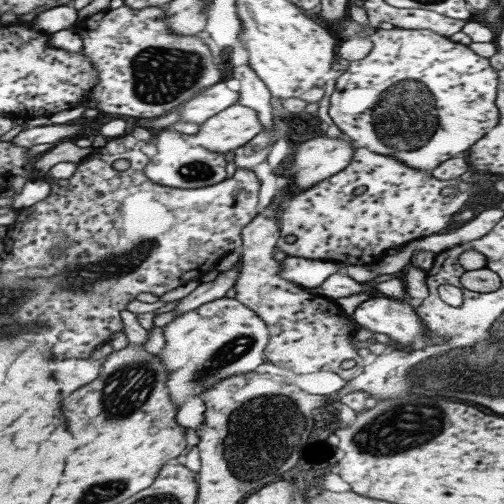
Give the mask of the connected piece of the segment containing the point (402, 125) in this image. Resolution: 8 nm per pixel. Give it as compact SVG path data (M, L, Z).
M392 27L389 30L383 30L377 28L369 34L368 38L371 40L371 44L373 44L371 51L359 60L348 61L347 67L344 67L338 73L334 85L335 89L328 100L327 116L331 118L331 122L333 122L337 129L354 143L355 147L369 149L369 152L375 152L375 154L381 154L381 156L391 156L391 158L399 160L401 164L405 164L409 168L415 168L419 172L431 172L444 160L466 152L469 146L477 142L490 129L493 129L494 125L497 125L498 110L494 105L498 83L497 71L491 68L488 58L481 58L475 52L471 52L464 44L451 41L448 37L425 29L407 30Z

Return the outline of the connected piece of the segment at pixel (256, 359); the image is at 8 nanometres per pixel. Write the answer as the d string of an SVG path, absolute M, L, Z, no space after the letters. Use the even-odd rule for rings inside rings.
M221 297L172 319L163 328L165 346L156 355L167 372L165 389L171 402L180 407L187 398L198 397L219 380L253 372L266 362L264 348L269 334L262 320L237 302Z

